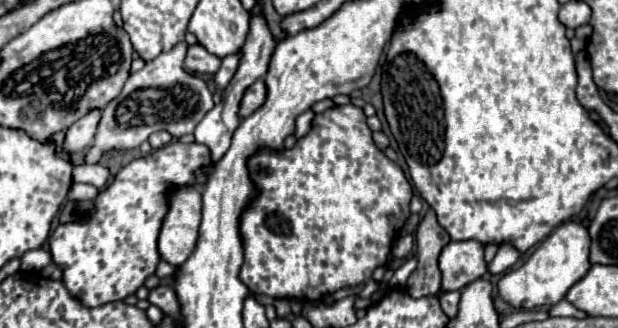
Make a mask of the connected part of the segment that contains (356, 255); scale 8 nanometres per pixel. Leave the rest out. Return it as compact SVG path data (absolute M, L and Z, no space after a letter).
M348 103L348 105L336 105L332 109L326 109L324 113L318 113L312 121L312 129L296 141L292 149L260 149L248 159L248 173L252 179L252 185L256 189L256 195L252 201L246 205L246 209L240 215L240 237L244 243L244 265L240 269L240 279L242 283L252 291L260 295L270 295L274 299L308 299L308 301L318 301L326 293L332 293L342 287L354 287L360 283L366 283L372 277L372 271L378 265L386 263L386 255L390 251L390 245L394 237L400 233L404 221L406 221L406 211L410 215L408 203L412 199L412 187L408 179L404 177L404 171L400 169L398 163L390 161L372 141L372 131L366 125L366 115L362 113L360 107Z

